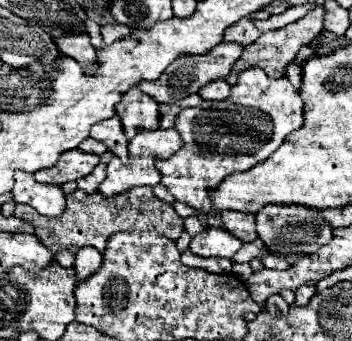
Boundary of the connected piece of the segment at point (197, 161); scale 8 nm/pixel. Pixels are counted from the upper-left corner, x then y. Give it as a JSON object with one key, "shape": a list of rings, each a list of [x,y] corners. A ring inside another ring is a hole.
{"shape":[[[259,68],[241,70],[237,84],[231,86],[231,96],[221,100],[217,108],[183,108],[175,120],[183,146],[167,160],[157,160],[161,184],[175,196],[175,200],[197,210],[211,212],[207,192],[215,188],[225,176],[249,170],[267,160],[285,140],[287,134],[303,124],[303,100],[293,84],[283,78],[269,78]]]}

